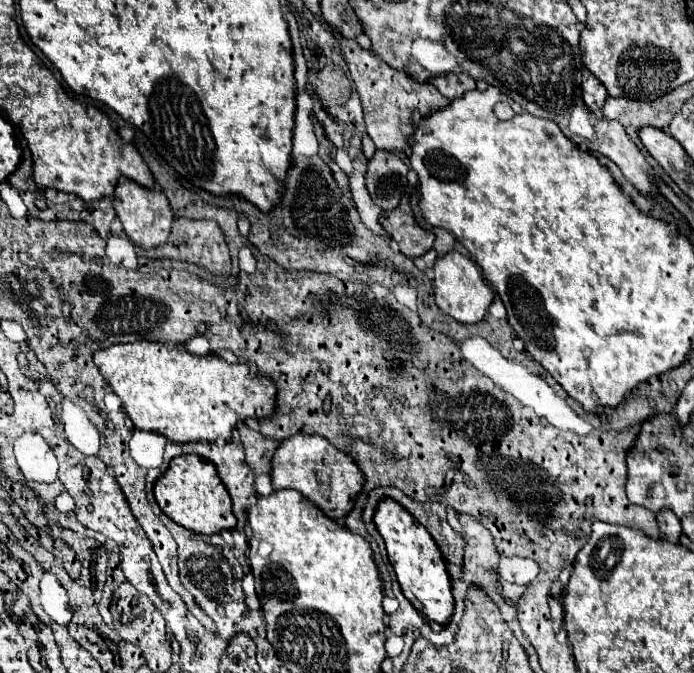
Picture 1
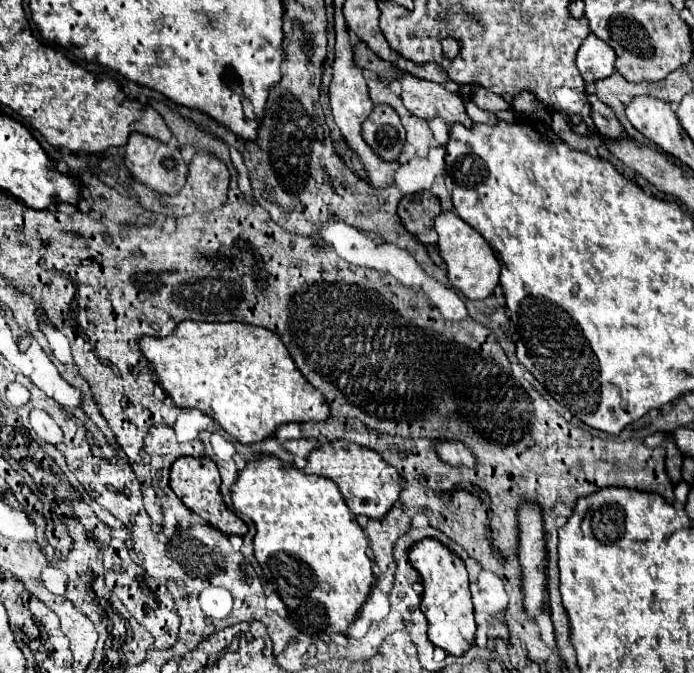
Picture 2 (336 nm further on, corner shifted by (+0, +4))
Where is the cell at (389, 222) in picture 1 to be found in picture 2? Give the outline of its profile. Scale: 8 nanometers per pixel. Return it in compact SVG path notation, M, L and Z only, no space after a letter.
M430 191L404 195L398 205L398 215L404 227L416 235L424 245L434 245L438 235L434 231L434 219L440 213L440 199Z

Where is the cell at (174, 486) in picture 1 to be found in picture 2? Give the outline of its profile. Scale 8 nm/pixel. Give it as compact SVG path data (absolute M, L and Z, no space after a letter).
M180 457L172 469L170 469L170 487L180 497L180 501L194 513L198 513L204 521L208 521L212 527L220 529L226 535L246 535L248 527L246 523L232 513L220 495L220 475L218 467L208 457Z

